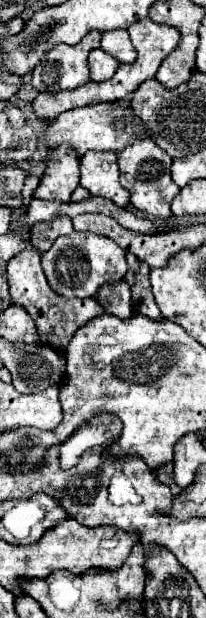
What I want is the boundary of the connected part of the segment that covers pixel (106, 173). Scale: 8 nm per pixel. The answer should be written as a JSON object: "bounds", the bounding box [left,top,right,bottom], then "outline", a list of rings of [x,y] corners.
{"bounds":[80,151,130,207],"outline":[[[88,151],[80,159],[80,185],[98,195],[114,201],[118,207],[130,203],[130,193],[118,181],[118,161],[114,151]]]}

